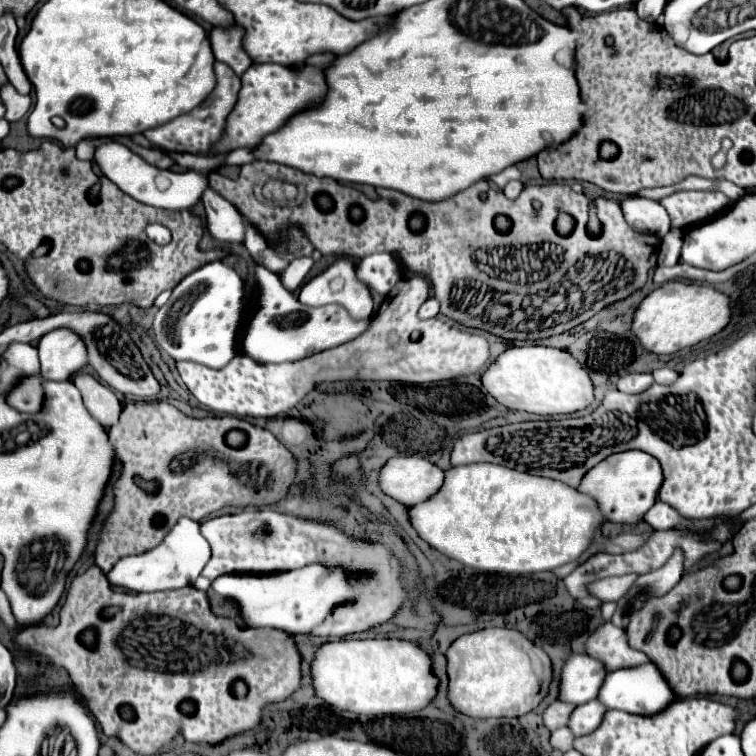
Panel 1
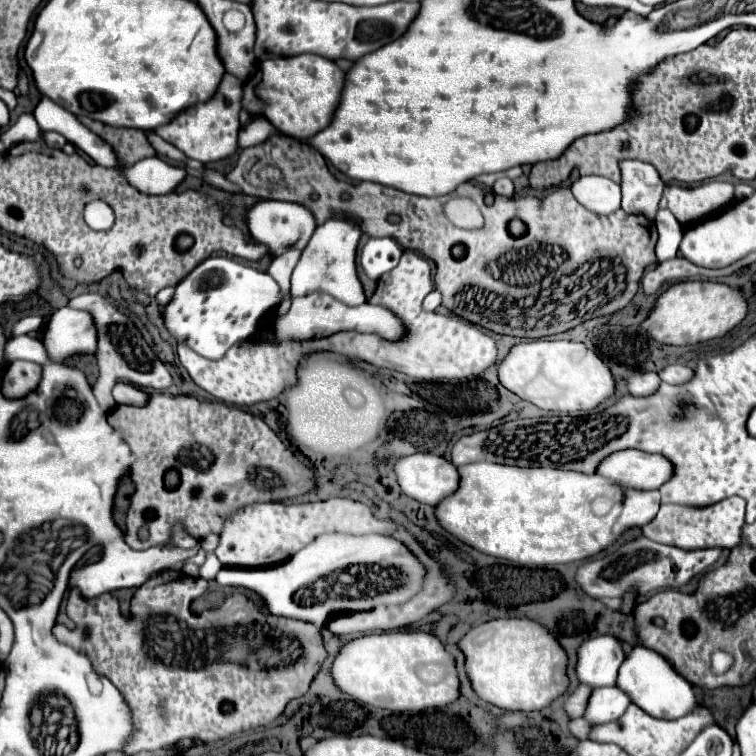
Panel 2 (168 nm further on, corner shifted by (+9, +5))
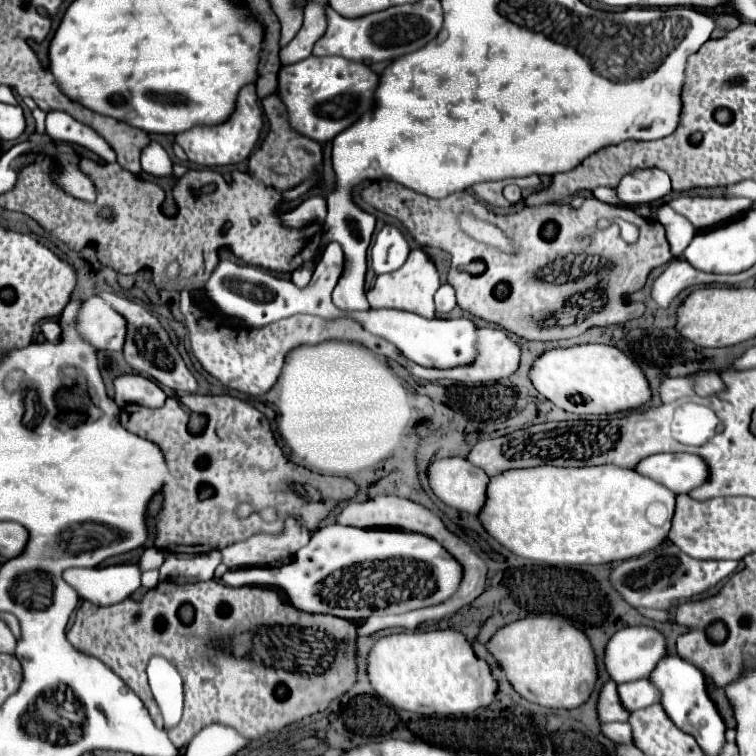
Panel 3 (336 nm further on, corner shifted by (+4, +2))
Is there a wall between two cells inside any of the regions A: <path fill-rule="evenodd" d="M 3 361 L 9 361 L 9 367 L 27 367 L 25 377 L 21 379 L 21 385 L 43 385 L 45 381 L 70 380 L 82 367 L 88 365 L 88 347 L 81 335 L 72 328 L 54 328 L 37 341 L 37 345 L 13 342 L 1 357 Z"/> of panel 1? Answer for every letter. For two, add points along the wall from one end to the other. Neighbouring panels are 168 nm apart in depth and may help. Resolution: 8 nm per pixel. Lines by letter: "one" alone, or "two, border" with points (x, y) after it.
A: two, border (37, 345), (39, 369), (36, 373), (30, 375)

